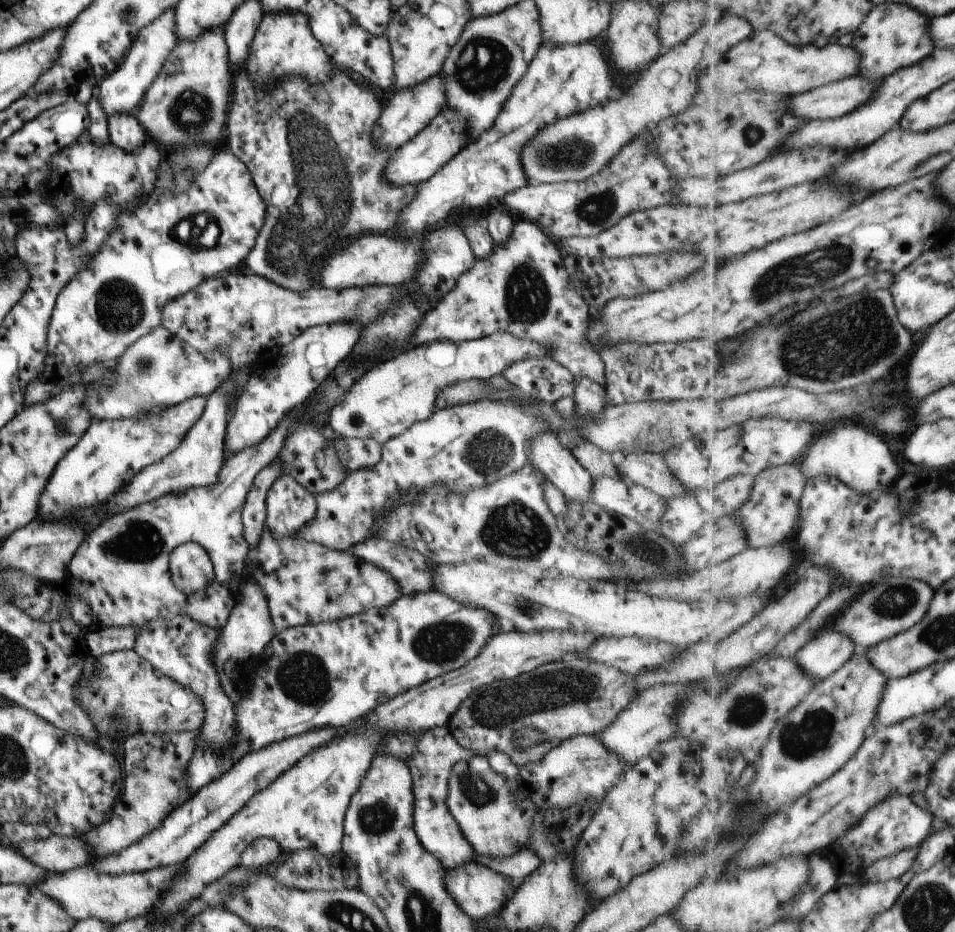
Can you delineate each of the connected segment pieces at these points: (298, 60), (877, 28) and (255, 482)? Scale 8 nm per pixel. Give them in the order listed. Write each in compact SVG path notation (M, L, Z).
M300 12L265 13L248 44L246 60L243 64L256 87L264 89L274 82L297 75L312 85L325 82L330 75L331 65L323 47L315 40L308 25L308 18Z
M885 2L881 6L874 4L867 20L853 34L851 44L861 52L861 74L867 74L869 78L887 78L899 68L921 62L935 48L925 14L897 2Z
M273 459L266 467L261 468L253 477L247 491L240 514L243 525L243 538L247 541L248 550L259 540L260 532L266 521L265 495L271 483L280 475L280 464Z

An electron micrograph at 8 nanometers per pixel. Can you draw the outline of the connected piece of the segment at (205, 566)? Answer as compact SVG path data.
M187 541L170 552L168 573L173 586L184 595L201 593L214 578L210 558L196 541Z

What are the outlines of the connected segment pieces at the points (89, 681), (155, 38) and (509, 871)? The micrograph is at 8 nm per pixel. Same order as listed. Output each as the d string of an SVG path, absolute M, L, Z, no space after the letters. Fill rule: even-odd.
M133 649L110 652L96 660L96 670L89 676L79 678L74 683L72 695L76 703L92 720L97 732L102 732L112 739L123 738L137 732L177 732L197 730L203 720L203 703L189 689L178 685L172 678L159 672L151 663L141 658Z
M173 9L164 10L163 14L139 29L135 40L127 49L118 67L111 74L108 74L107 78L96 80L94 94L98 98L106 116L109 116L111 113L128 113L135 106L140 106L144 92L156 77L167 55L175 45Z
M521 848L514 855L507 858L492 859L482 857L474 852L474 860L494 870L497 874L503 874L511 880L511 886L515 889L524 876L533 872L540 864L538 854L529 848Z

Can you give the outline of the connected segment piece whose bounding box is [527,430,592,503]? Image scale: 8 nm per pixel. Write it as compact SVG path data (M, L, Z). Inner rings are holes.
M541 433L531 441L528 464L535 467L567 500L587 503L590 500L592 476L559 444L556 433Z

